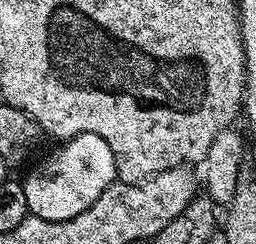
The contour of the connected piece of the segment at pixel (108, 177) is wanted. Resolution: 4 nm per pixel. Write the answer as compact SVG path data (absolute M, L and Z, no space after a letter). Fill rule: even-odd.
M81 133L59 145L62 146L22 181L30 213L49 221L67 221L80 215L80 211L88 211L104 190L115 184L118 175L118 161L114 158L112 147L108 147L100 135Z

